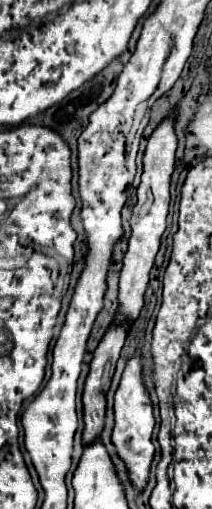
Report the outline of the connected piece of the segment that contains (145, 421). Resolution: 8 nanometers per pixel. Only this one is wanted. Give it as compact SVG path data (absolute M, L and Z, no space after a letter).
M135 355L129 359L119 389L115 393L115 429L113 429L113 443L117 447L119 457L125 461L129 469L129 477L135 485L137 491L143 491L147 485L147 475L149 467L153 461L153 443L151 443L151 433L155 427L155 417L153 417L153 403L149 397L149 391L143 381L143 361L141 355Z

